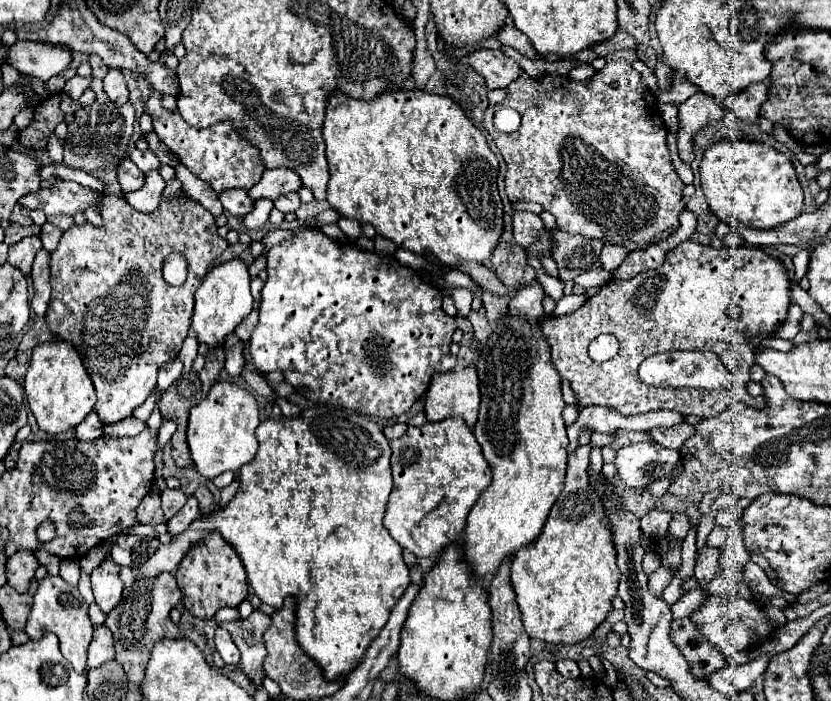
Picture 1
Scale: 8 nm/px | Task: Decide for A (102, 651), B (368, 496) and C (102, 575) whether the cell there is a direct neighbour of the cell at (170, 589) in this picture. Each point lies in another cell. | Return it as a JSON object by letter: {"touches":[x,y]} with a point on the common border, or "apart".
{"A":{"touches":[112,639]},"B":{"touches":[148,580]},"C":{"touches":[118,602]}}

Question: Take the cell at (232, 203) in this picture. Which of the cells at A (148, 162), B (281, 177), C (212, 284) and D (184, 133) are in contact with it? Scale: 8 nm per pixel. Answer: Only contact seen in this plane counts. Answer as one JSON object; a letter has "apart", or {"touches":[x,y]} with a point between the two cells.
{"A":"apart","B":{"touches":[249,197]},"C":"apart","D":{"touches":[233,187]}}

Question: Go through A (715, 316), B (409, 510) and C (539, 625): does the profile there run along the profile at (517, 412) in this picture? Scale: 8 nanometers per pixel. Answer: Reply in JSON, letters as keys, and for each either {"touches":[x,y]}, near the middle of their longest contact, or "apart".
{"A":{"touches":[549,352]},"B":{"touches":[487,487]},"C":{"touches":[544,522]}}

